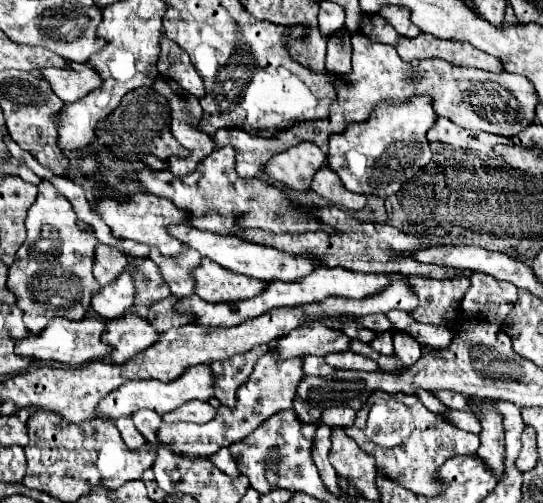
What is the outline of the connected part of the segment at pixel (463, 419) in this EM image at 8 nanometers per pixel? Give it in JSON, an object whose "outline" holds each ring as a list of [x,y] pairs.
{"outline":[[[450,411],[448,419],[458,429],[464,429],[464,431],[470,431],[470,433],[476,433],[476,435],[480,433],[480,421],[476,421],[476,415],[470,413],[470,411]]]}

